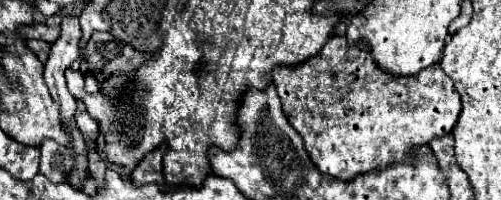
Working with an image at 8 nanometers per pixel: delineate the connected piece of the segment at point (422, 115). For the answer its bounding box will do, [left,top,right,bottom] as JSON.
[272,36,462,180]

